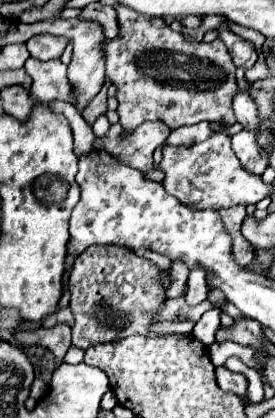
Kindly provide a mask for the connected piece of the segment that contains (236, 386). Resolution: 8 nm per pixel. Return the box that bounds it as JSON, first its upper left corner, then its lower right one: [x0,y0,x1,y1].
[215,366,247,402]

